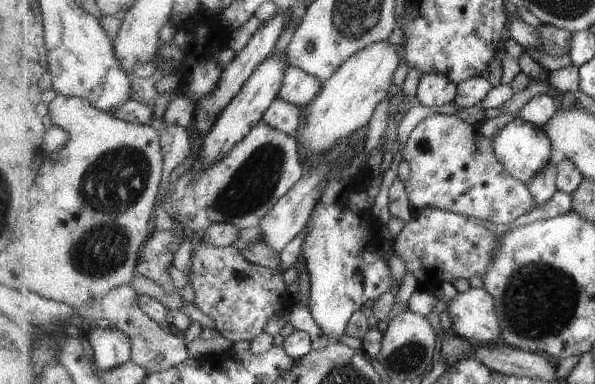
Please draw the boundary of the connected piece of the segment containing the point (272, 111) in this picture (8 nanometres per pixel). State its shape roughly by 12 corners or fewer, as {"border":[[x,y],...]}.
{"border":[[277,98],[264,119],[296,137],[305,108]]}

